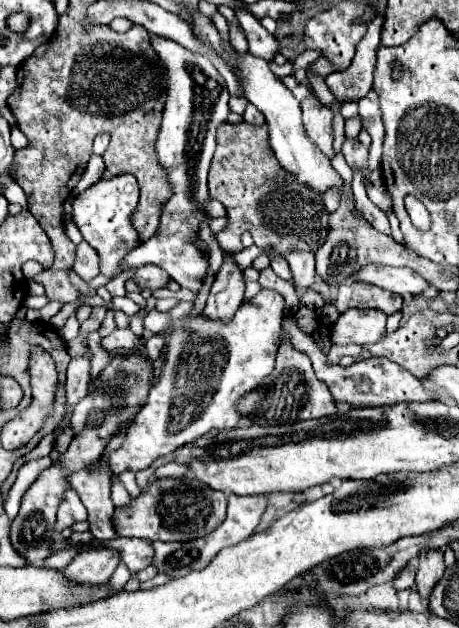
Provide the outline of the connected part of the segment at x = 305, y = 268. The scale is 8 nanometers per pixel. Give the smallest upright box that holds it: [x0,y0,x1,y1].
[286,250,316,286]

